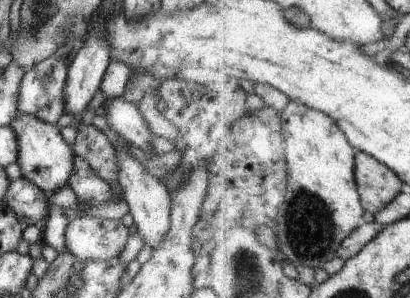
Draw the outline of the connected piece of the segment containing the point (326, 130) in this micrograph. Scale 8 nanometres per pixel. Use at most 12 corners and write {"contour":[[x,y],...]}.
{"contour":[[326,113],[281,115],[287,262],[317,269],[366,223],[357,149]]}

